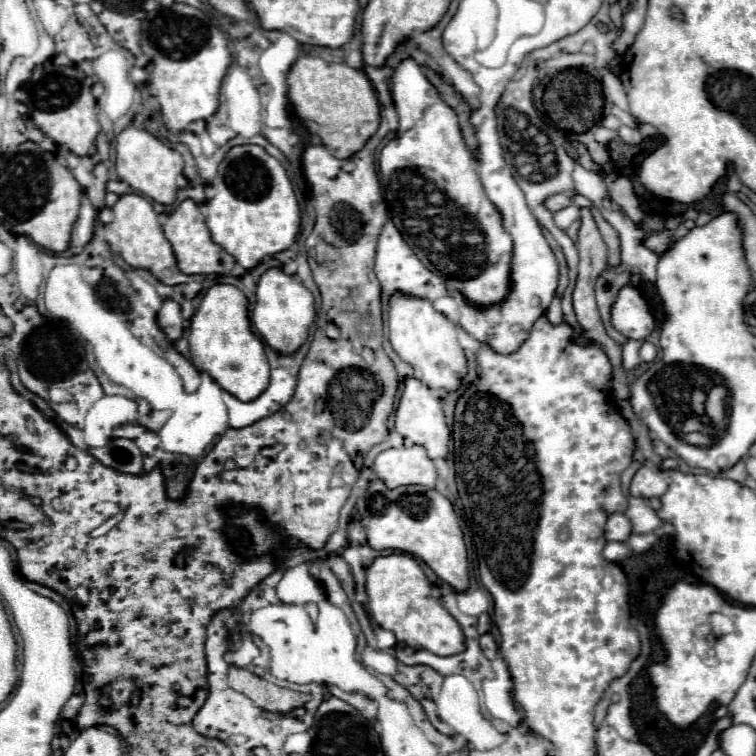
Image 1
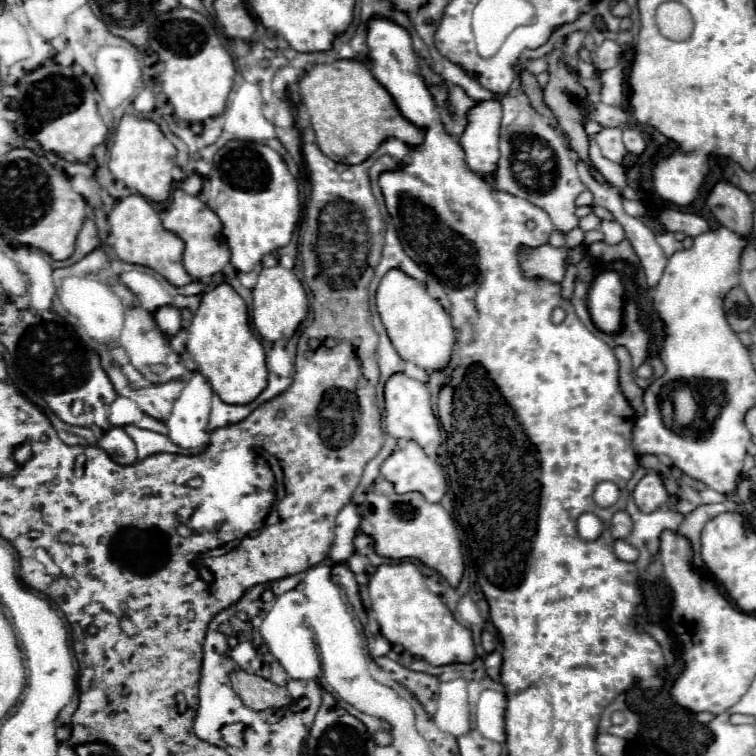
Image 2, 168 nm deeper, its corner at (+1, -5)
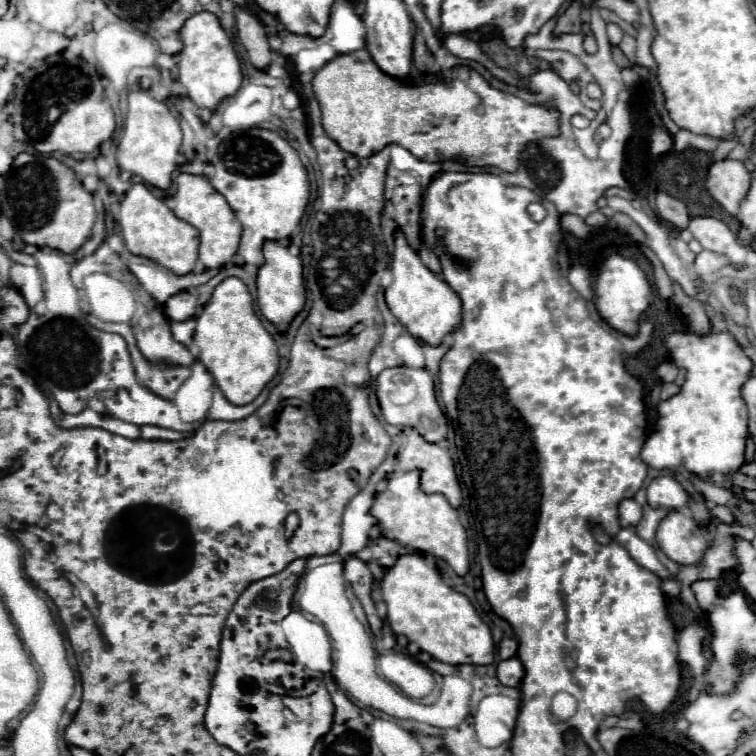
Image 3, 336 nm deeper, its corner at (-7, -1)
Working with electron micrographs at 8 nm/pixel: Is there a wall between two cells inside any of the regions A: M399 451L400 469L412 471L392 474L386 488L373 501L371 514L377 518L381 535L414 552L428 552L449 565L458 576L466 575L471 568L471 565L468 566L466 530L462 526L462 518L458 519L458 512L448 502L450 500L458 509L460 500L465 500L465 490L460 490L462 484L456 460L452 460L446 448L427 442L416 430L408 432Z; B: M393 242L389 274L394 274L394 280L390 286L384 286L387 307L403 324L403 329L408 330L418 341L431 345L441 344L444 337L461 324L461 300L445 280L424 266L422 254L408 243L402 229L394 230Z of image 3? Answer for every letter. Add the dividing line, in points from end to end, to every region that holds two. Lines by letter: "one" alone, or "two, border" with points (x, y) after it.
A: two, border (412, 470), (417, 469), (420, 472), (419, 485), (424, 492), (439, 492), (447, 500)
B: one

